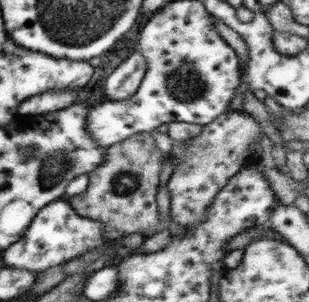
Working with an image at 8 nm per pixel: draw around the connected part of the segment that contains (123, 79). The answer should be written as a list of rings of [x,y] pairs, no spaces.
[[[135,49],[104,79],[105,95],[111,101],[125,101],[133,97],[139,89],[146,69],[147,62],[143,54]]]

